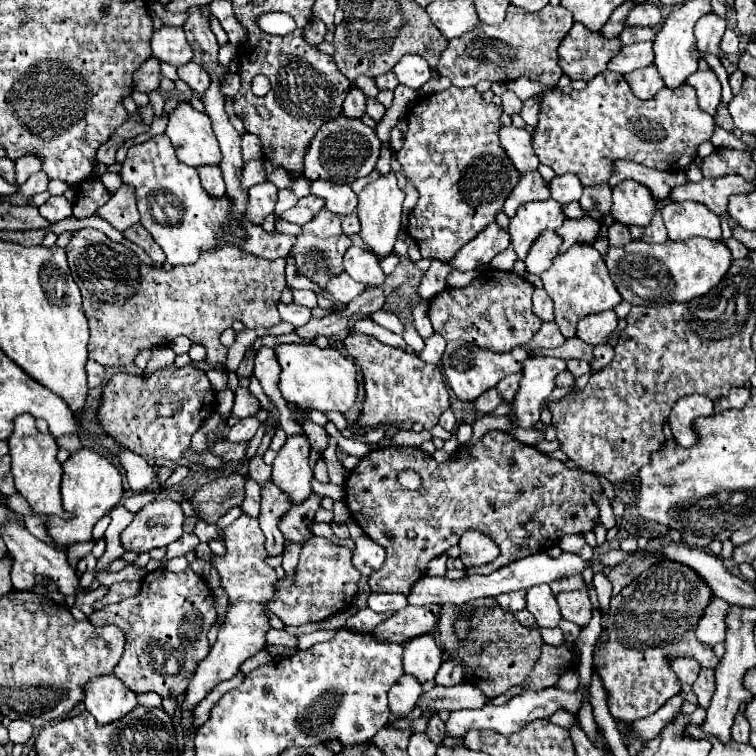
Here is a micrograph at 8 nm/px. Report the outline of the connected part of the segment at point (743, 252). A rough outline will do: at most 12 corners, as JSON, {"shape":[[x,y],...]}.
{"shape":[[735,238],[721,240],[733,258],[747,256],[747,248]]}

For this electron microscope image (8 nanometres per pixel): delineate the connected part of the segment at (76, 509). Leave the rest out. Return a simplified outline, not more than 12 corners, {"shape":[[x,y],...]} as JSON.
{"shape":[[79,448],[63,462],[63,508],[49,516],[59,546],[91,540],[123,498],[113,460]]}

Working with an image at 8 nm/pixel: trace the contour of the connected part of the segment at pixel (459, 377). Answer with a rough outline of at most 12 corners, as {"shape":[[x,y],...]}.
{"shape":[[447,344],[443,372],[455,396],[473,402],[521,372],[525,348],[497,354]]}

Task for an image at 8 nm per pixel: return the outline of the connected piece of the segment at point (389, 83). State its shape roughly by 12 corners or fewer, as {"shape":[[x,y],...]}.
{"shape":[[393,72],[375,78],[379,90],[393,90],[399,82]]}

